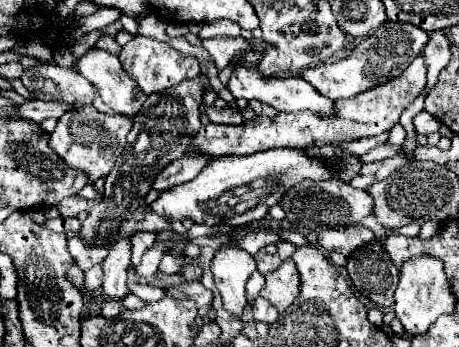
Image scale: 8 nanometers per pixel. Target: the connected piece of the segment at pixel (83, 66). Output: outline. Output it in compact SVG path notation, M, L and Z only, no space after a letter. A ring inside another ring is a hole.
M90 48L84 54L84 58L80 58L76 62L76 70L84 78L88 78L88 82L92 82L94 92L96 92L96 98L94 98L96 110L108 112L108 114L130 114L130 116L134 116L142 108L146 96L142 94L142 90L138 88L138 84L132 82L128 78L128 74L124 74L118 56L112 56L112 54L104 52L104 50L98 50L98 48Z

